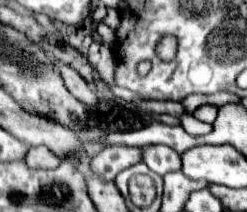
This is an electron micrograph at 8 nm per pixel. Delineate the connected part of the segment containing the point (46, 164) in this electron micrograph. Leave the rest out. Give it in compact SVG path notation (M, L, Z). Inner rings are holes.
M31 147L27 151L27 163L31 167L43 167L43 169L51 169L57 167L63 159L57 157L53 151L49 151L47 147Z

